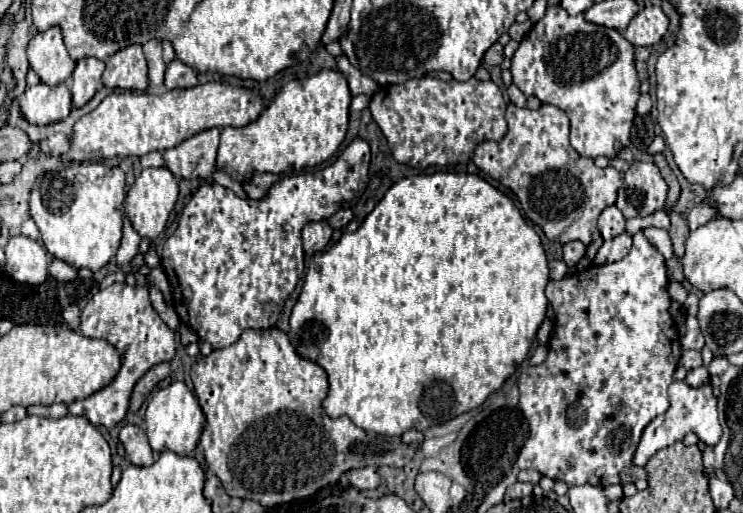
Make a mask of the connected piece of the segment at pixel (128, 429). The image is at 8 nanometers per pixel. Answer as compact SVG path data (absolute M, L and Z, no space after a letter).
M123 426L119 432L119 440L125 446L125 454L127 460L135 466L151 466L153 464L153 454L151 454L151 446L147 442L145 432L139 426Z

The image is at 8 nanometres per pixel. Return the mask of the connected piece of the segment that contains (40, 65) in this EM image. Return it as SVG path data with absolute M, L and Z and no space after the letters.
M57 26L31 38L27 46L27 58L41 82L49 86L65 82L75 68L75 60L71 60Z

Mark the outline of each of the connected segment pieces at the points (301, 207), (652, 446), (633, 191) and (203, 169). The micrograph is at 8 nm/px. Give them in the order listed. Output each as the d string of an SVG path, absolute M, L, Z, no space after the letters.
M353 140L333 164L307 174L283 176L263 200L241 200L233 194L233 190L219 184L201 186L193 194L191 202L183 208L185 218L179 222L171 238L165 240L161 256L161 266L169 278L173 300L177 304L175 310L181 322L187 324L201 340L209 342L215 350L237 342L245 328L261 330L275 326L285 300L295 290L299 276L305 270L301 228L307 222L327 220L343 206L343 202L351 202L369 182L369 162L369 144L365 140Z
M673 382L669 386L669 410L663 414L663 418L655 418L645 430L643 430L643 436L641 436L641 442L637 446L637 452L635 452L635 458L633 458L633 464L635 466L645 466L649 462L649 458L661 450L661 448L667 448L671 446L673 442L681 440L685 434L689 432L695 432L707 446L715 446L723 434L721 430L721 424L719 424L719 418L717 418L717 398L713 396L711 392L711 386L701 386L701 388L691 388L687 386L685 382Z
M635 162L627 170L615 206L625 218L649 216L665 206L667 184L653 162Z
M209 128L203 130L175 148L169 148L163 152L165 166L177 176L177 178L209 178L215 172L215 158L219 148L219 130Z

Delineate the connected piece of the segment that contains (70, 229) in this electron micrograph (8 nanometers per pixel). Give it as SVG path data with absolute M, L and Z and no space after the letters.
M81 162L69 164L61 170L47 172L37 186L31 190L29 214L35 220L45 248L59 260L71 264L73 268L89 268L99 272L115 256L121 242L123 224L123 202L125 202L125 174L119 166L107 166L103 162Z

